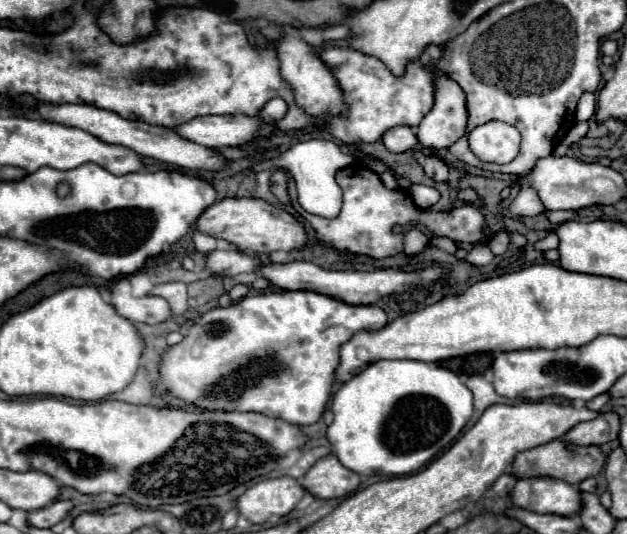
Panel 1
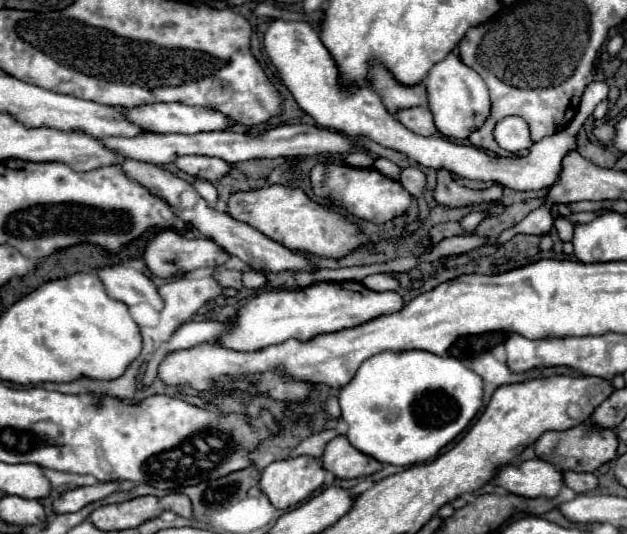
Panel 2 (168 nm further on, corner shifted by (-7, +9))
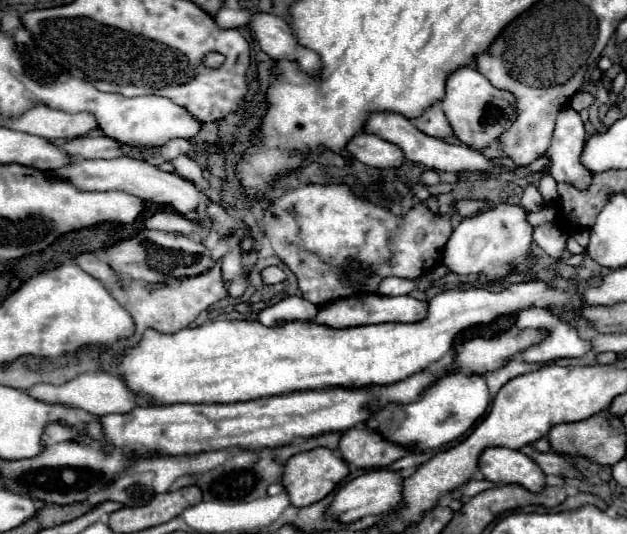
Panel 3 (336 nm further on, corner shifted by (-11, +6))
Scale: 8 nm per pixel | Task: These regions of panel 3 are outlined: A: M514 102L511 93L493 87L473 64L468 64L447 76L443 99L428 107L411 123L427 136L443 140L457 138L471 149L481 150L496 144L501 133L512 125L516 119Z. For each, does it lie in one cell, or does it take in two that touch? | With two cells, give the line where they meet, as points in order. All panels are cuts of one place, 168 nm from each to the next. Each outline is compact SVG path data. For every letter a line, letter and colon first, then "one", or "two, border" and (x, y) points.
A: two, border (440, 102), (440, 108), (446, 117), (453, 136)

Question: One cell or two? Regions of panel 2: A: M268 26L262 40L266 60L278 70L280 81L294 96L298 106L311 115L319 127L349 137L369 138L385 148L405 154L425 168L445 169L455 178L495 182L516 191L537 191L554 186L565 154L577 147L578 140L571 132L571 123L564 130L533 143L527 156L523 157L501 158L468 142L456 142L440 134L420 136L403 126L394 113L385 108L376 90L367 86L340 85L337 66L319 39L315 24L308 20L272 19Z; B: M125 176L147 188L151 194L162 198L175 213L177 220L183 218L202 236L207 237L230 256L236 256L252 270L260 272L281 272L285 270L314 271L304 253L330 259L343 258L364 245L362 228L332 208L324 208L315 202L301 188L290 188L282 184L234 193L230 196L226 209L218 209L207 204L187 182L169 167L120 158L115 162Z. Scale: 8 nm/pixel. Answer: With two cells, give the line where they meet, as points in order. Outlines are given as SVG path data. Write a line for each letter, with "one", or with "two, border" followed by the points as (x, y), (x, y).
A: one
B: two, border (225, 209), (236, 219), (248, 223), (292, 251), (302, 254)

